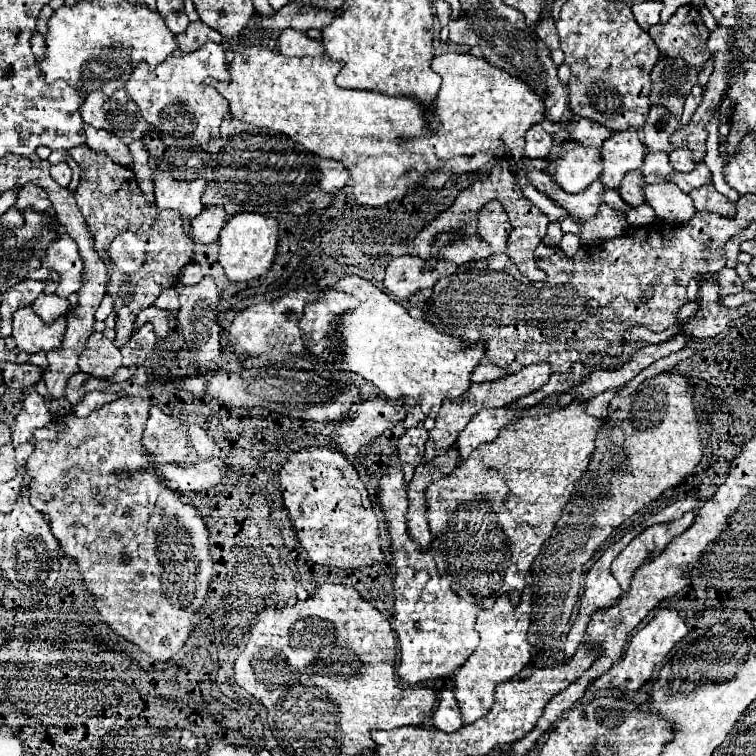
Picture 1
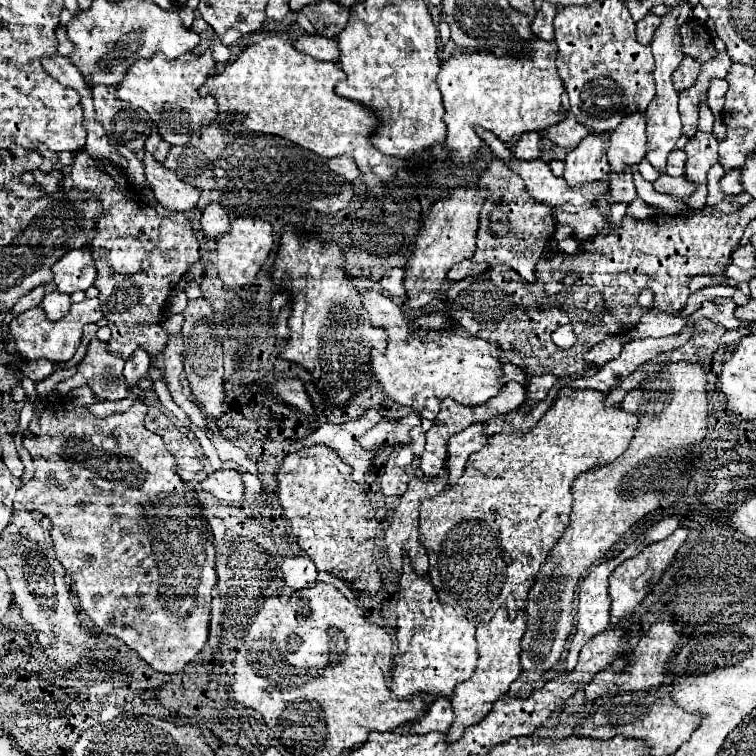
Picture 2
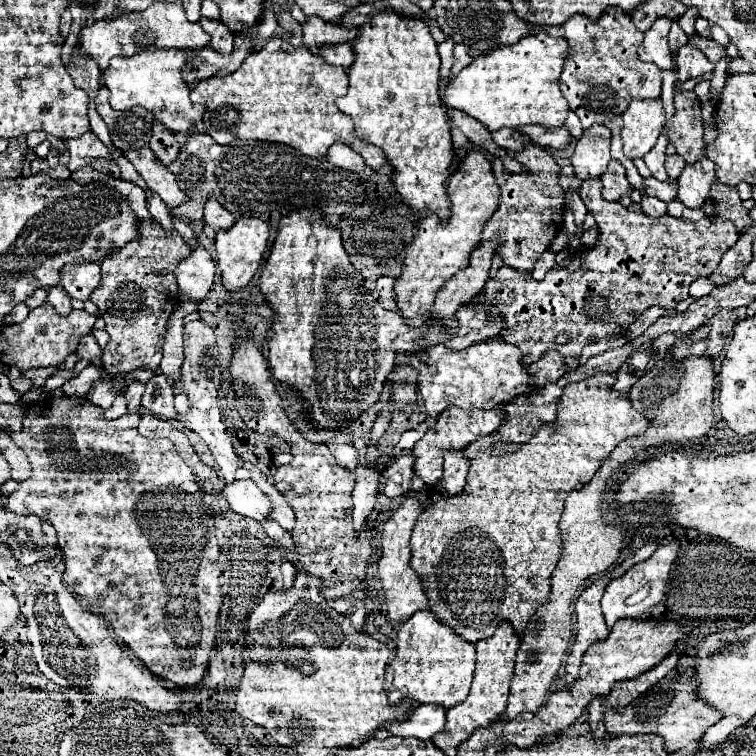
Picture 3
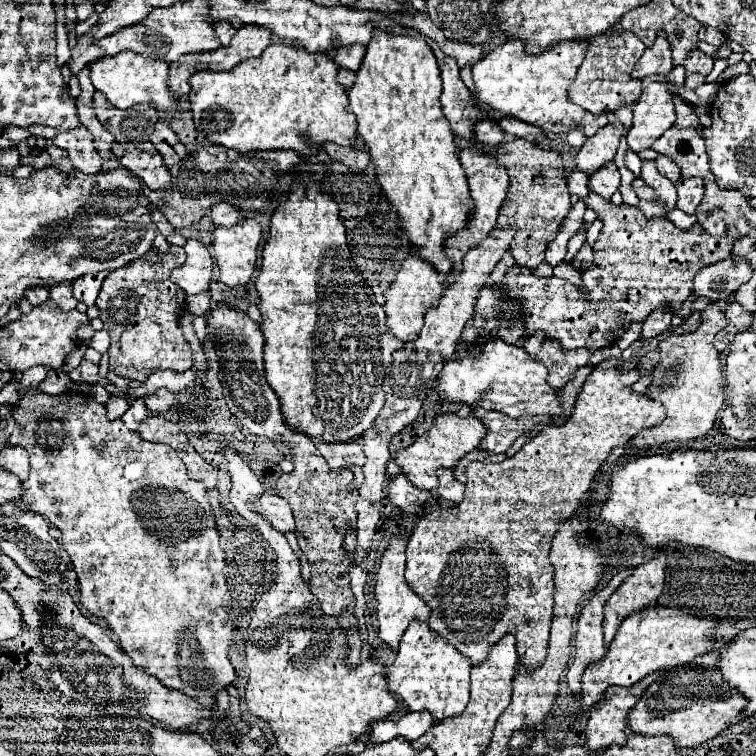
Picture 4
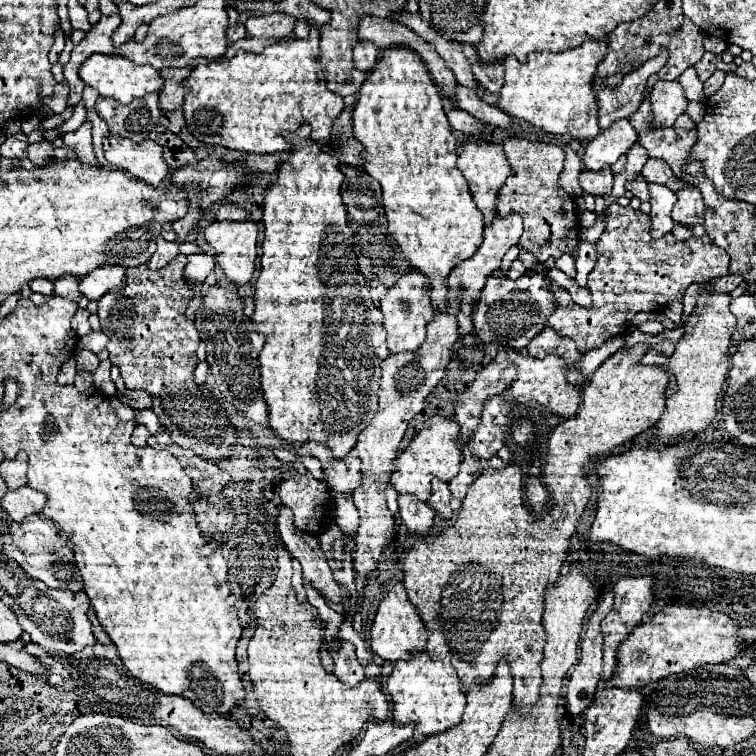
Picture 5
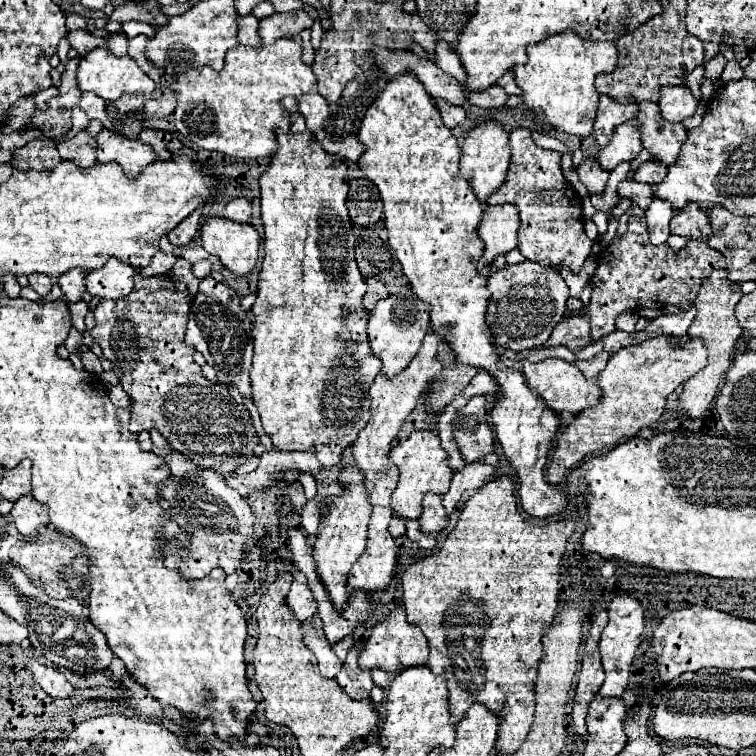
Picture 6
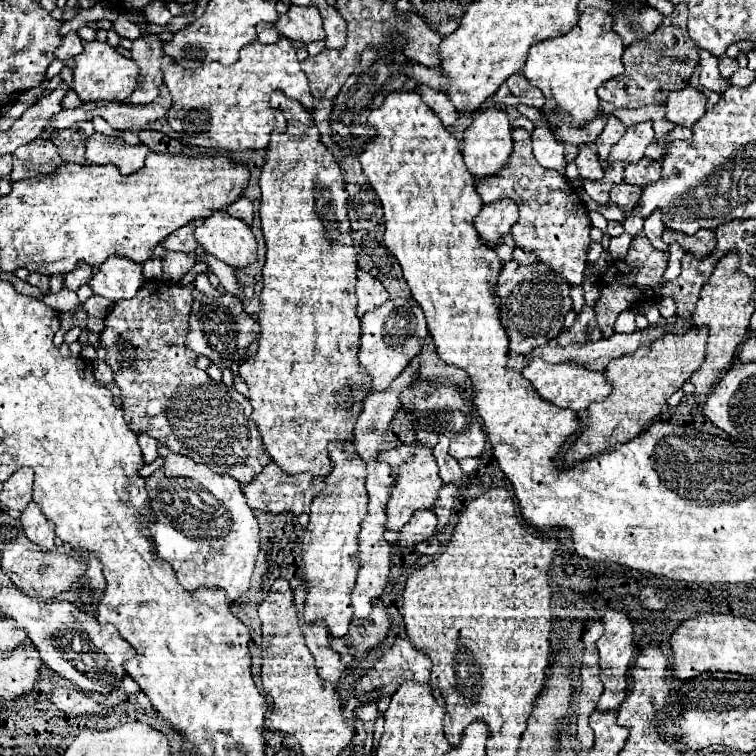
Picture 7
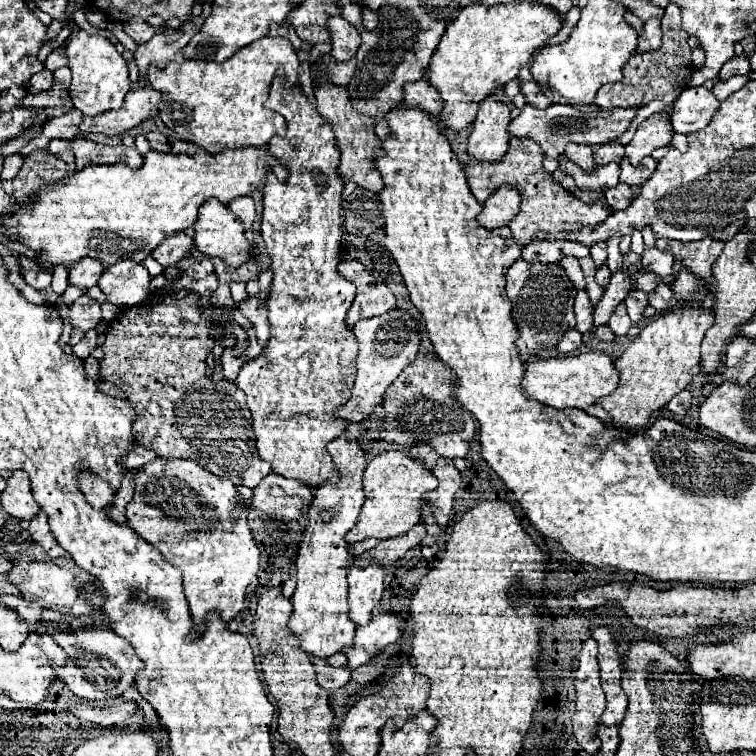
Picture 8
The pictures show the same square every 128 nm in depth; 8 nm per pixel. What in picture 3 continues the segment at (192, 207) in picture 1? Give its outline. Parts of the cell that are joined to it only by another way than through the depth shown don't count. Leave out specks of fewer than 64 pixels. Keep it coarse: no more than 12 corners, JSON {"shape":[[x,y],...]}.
{"shape":[[150,146],[124,156],[168,208],[188,200]]}

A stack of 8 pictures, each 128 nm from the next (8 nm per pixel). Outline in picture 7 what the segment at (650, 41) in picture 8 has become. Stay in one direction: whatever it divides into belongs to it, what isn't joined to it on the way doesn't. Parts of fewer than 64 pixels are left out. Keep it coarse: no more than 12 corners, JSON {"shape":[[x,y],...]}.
{"shape":[[654,8],[614,12],[614,32],[630,46],[656,32]]}

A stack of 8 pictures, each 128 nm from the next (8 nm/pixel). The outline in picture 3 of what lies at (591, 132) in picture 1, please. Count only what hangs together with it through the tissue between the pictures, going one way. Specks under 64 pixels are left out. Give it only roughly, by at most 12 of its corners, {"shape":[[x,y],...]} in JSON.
{"shape":[[518,128],[532,144],[542,148],[564,148],[570,142],[568,130]]}

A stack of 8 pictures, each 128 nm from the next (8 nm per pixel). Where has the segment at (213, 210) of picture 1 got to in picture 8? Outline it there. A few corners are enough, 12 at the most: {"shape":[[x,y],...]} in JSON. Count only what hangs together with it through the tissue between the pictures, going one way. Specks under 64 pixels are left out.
{"shape":[[240,196],[228,208],[252,228],[256,210],[250,196]]}

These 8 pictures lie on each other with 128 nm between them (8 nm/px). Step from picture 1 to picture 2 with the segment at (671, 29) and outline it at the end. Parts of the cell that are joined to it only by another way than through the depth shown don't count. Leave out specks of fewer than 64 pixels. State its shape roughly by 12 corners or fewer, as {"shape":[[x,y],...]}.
{"shape":[[698,20],[680,28],[686,56],[708,62],[718,54]]}

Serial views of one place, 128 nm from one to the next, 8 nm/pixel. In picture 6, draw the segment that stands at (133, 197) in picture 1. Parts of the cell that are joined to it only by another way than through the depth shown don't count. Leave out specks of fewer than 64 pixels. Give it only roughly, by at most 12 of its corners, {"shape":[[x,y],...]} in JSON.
{"shape":[[144,278],[102,300],[90,336],[132,400],[132,432],[232,474],[260,438],[184,344],[190,294]]}

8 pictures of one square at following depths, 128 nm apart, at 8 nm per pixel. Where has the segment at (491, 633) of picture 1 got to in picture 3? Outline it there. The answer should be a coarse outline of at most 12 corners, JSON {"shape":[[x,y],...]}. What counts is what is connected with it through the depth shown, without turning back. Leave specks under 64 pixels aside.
{"shape":[[508,622],[476,644],[466,702],[432,742],[454,752],[504,714],[520,638]]}

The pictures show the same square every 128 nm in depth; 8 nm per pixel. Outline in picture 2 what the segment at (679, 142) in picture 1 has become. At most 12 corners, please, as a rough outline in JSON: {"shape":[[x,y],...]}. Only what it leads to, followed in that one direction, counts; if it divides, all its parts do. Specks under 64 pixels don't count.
{"shape":[[696,132],[684,148],[692,210],[706,206],[706,174],[718,162],[714,134]]}

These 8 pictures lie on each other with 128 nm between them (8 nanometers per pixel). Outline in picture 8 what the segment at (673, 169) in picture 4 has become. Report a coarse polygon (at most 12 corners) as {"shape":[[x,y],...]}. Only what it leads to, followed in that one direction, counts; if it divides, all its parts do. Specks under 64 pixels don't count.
{"shape":[[654,158],[620,162],[620,182],[640,188],[656,172]]}

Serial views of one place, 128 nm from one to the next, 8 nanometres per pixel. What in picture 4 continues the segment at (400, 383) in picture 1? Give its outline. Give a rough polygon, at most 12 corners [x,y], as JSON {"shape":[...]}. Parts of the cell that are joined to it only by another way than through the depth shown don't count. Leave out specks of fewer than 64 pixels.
{"shape":[[490,340],[448,360],[438,394],[478,410],[562,416],[548,370]]}

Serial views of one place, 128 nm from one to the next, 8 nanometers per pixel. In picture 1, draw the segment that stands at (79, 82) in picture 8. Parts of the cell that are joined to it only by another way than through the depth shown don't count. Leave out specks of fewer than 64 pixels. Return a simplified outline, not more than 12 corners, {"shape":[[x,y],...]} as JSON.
{"shape":[[206,42],[124,88],[166,146],[206,144],[228,102],[206,78],[230,78]]}

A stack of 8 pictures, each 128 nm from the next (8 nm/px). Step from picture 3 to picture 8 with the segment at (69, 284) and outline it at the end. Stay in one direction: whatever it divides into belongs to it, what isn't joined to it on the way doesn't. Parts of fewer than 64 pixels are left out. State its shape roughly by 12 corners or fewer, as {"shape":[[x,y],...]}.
{"shape":[[120,260],[98,286],[114,306],[140,306],[150,276],[142,264]]}

